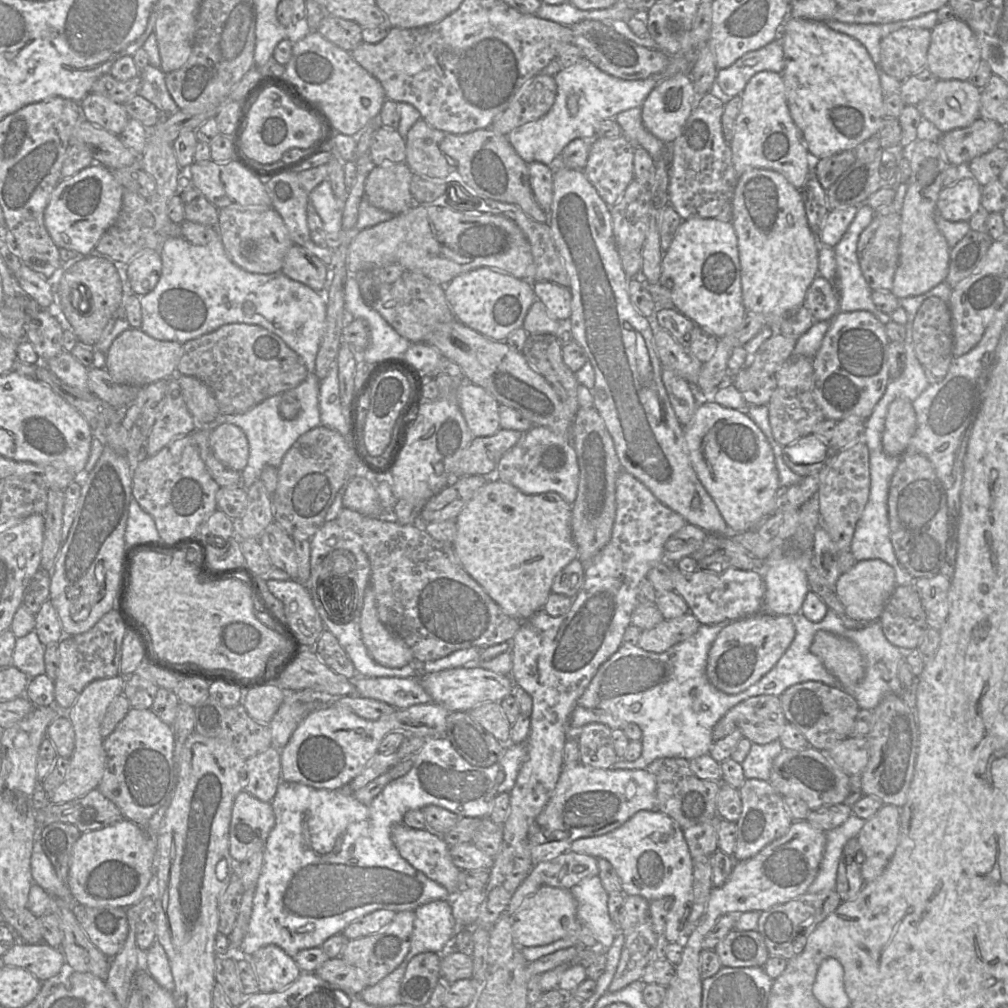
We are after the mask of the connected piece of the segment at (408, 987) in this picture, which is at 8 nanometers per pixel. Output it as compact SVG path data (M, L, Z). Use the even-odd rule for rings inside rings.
M434 952L420 953L412 958L400 986L403 1004L427 1006L440 979L440 961L441 954Z

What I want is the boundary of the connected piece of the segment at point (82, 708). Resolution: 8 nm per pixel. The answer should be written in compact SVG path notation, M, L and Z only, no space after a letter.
M117 675L90 682L70 709L63 712L73 725L75 747L69 758L70 763L63 782L54 791L47 793L49 802L53 804L70 802L85 796L91 790L97 789L105 768L104 739L100 733L101 724L110 703L115 697L123 694L126 678Z

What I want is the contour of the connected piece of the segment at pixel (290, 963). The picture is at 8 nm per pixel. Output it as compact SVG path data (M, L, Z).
M267 945L249 957L262 993L278 992L291 985L302 973L295 960L276 945Z

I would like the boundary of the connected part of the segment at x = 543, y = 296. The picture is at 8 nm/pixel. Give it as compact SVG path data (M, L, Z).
M534 281L533 291L536 299L542 302L548 312L559 321L571 316L571 292L551 281Z

